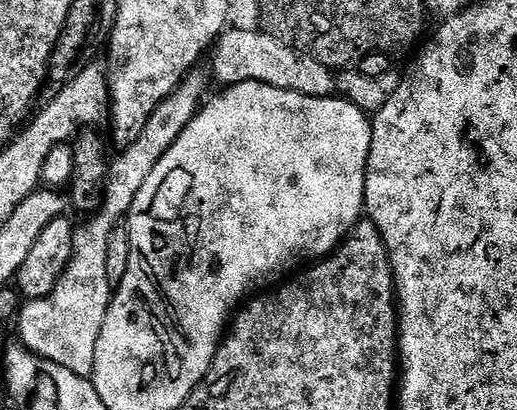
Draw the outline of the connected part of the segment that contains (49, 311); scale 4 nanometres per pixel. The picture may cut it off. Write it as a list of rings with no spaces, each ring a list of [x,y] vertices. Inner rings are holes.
[[[199,72],[189,74],[169,98],[158,104],[146,128],[142,128],[142,136],[138,136],[134,144],[123,147],[116,159],[111,159],[100,207],[81,226],[79,224],[75,227],[73,252],[57,280],[56,287],[45,298],[25,301],[19,307],[19,341],[25,350],[62,368],[70,368],[70,372],[78,376],[91,379],[98,336],[102,336],[102,324],[106,320],[106,312],[114,293],[106,276],[106,248],[110,244],[110,232],[121,225],[128,209],[134,204],[134,196],[138,196],[138,188],[146,184],[146,176],[154,172],[158,160],[162,160],[174,140],[178,140],[180,133],[188,127],[202,105],[205,97],[203,94],[203,76]]]

